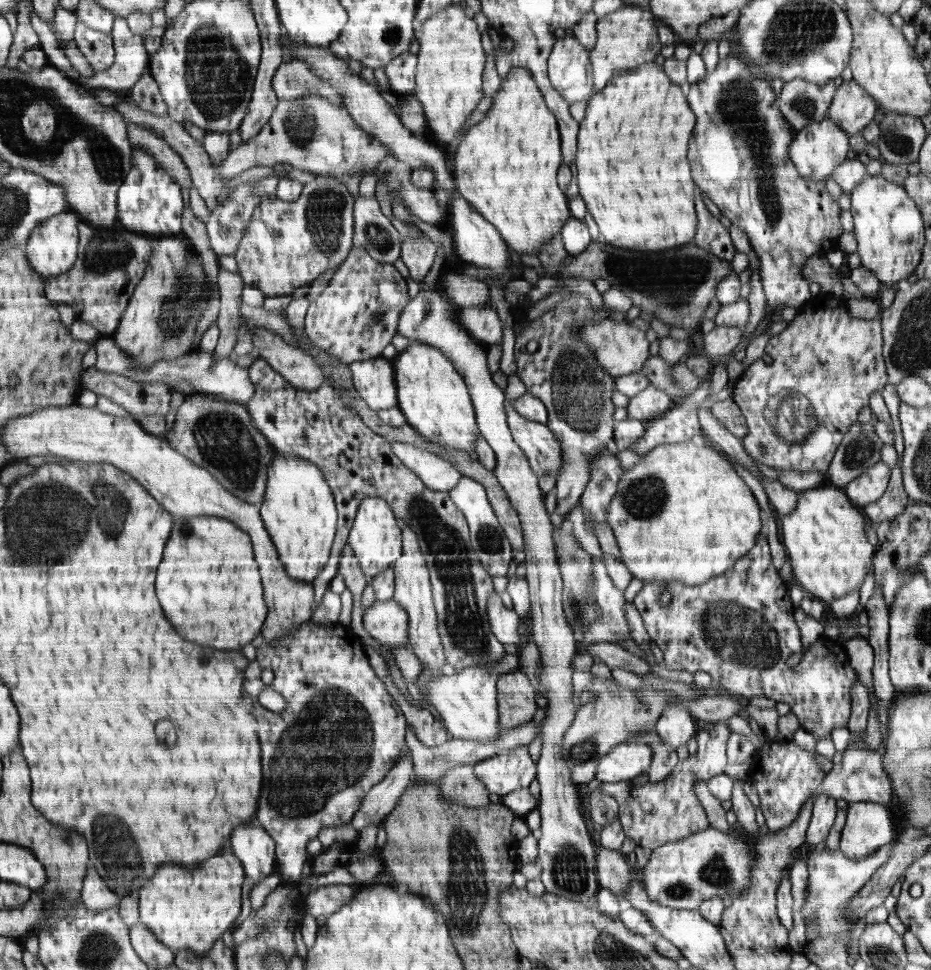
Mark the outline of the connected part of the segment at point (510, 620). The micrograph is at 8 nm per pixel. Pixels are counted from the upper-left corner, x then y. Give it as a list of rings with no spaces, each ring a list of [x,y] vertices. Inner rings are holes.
[[[492,593],[488,602],[489,625],[493,630],[493,636],[501,642],[503,646],[515,644],[520,647],[519,620],[520,616],[512,609],[503,605],[501,595]]]

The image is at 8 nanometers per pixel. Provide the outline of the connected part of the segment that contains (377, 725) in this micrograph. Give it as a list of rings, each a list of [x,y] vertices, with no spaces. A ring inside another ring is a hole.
[[[308,620],[302,623],[294,634],[284,637],[278,646],[268,646],[268,644],[262,643],[262,646],[257,649],[256,660],[250,662],[250,672],[246,672],[246,676],[250,676],[250,684],[247,684],[246,690],[242,690],[242,692],[246,692],[246,696],[250,696],[250,700],[254,700],[254,704],[259,704],[258,696],[262,689],[275,690],[286,702],[286,709],[282,713],[272,713],[266,708],[254,710],[254,716],[258,716],[258,736],[262,736],[262,768],[264,768],[264,774],[268,776],[268,792],[262,792],[262,796],[260,796],[262,806],[258,808],[256,818],[276,841],[276,870],[281,874],[282,880],[297,882],[304,876],[307,859],[311,858],[310,854],[306,852],[306,844],[316,838],[323,828],[349,823],[354,813],[360,808],[361,800],[366,796],[366,793],[372,786],[380,783],[386,776],[386,772],[395,766],[392,758],[398,758],[400,750],[403,750],[406,745],[404,734],[406,734],[407,720],[397,702],[388,694],[385,684],[374,674],[360,636],[350,634],[346,630],[346,626],[322,626]],[[264,670],[272,670],[274,673],[274,680],[269,685],[262,683],[261,676]]]

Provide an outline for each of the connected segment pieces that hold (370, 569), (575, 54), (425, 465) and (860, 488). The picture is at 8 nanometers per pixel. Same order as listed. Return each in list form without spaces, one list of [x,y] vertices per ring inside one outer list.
[[[368,497],[361,500],[352,530],[349,532],[348,543],[368,579],[381,574],[388,567],[392,568],[404,550],[404,541],[400,523],[386,499]]]
[[[569,33],[559,38],[549,54],[549,79],[566,102],[586,101],[594,93],[593,65],[589,52]]]
[[[392,442],[391,447],[400,462],[412,470],[426,488],[449,492],[458,484],[461,474],[451,462],[405,442]]]
[[[878,461],[842,489],[853,505],[863,508],[884,494],[890,477],[891,469],[888,465],[884,461]]]

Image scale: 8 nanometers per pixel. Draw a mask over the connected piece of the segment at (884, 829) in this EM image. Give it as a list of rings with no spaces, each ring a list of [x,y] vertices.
[[[872,801],[849,804],[841,830],[839,850],[850,859],[862,859],[898,839],[888,808]]]

